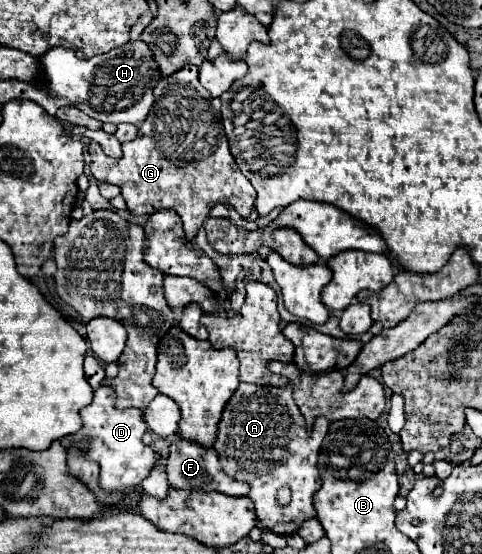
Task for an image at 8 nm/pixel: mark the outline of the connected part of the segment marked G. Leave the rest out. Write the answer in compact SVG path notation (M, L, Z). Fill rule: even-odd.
M186 65L184 69L176 71L174 75L162 77L158 85L154 87L156 101L152 107L152 113L144 121L146 127L140 127L140 133L134 141L124 143L124 157L116 159L110 163L110 157L104 153L98 153L96 163L90 167L90 173L94 179L118 185L122 189L122 197L126 199L128 211L132 215L152 215L162 209L174 209L182 223L184 223L184 233L186 241L192 241L202 227L204 219L208 217L210 209L218 203L234 207L240 217L248 219L252 209L254 209L254 199L256 191L252 183L242 175L238 169L234 157L228 151L228 141L224 135L222 127L222 117L220 117L220 99L214 99L198 81L198 67Z

